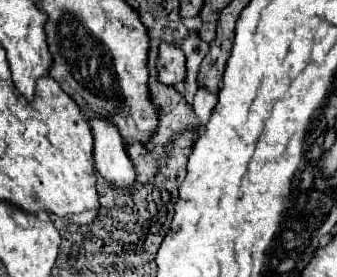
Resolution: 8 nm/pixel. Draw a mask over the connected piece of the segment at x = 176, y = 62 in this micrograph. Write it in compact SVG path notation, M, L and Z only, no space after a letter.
M163 43L159 47L159 63L157 63L157 71L159 71L159 81L165 85L175 85L175 83L183 83L185 81L185 55L177 45L167 45Z

